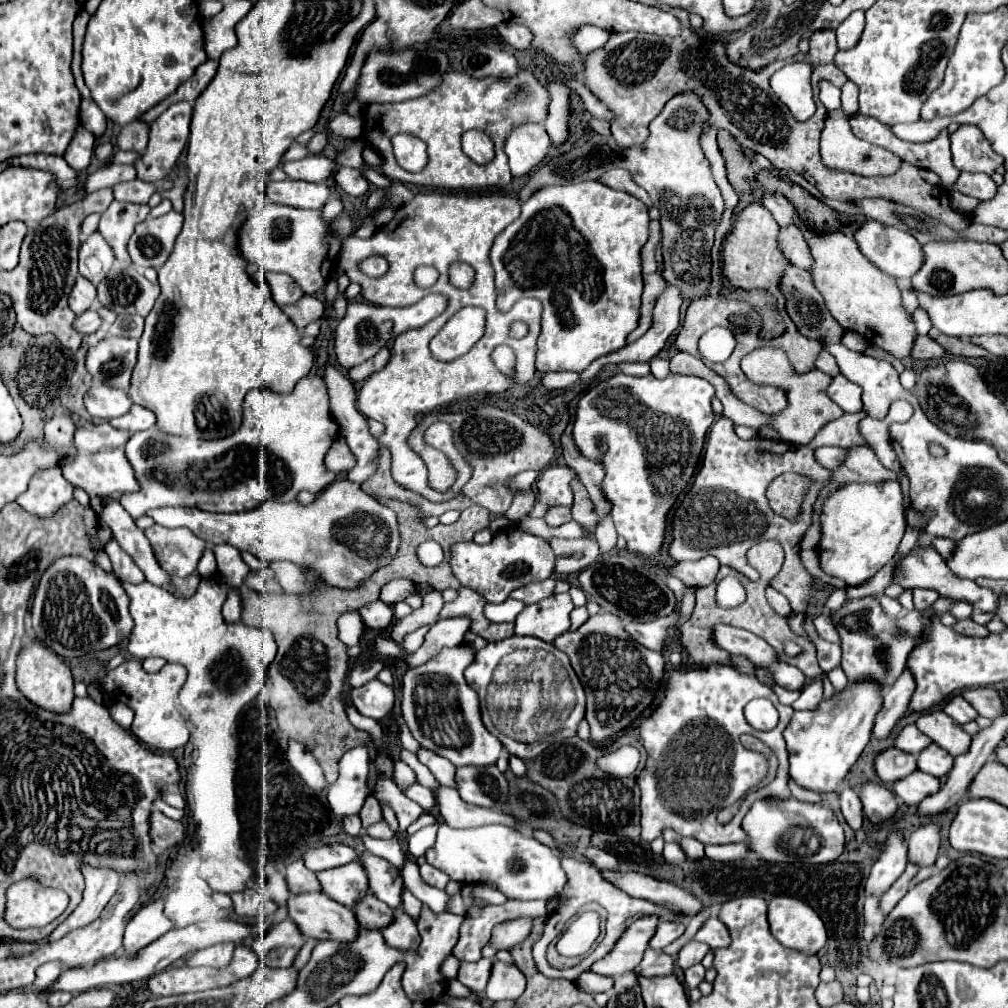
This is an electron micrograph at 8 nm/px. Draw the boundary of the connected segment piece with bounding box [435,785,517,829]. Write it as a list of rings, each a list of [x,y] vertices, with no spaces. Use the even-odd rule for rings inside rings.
[[[439,785],[437,791],[435,791],[435,797],[437,797],[439,815],[443,817],[443,821],[449,827],[473,829],[473,827],[483,827],[483,825],[493,825],[493,823],[517,827],[515,819],[511,819],[511,815],[463,803],[463,799],[457,793],[457,789],[453,789],[453,787]]]

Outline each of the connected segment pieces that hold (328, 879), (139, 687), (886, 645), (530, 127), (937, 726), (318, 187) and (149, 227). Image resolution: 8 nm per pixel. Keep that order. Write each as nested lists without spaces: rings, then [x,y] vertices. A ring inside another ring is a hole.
[[[351,861],[341,867],[319,871],[317,879],[325,895],[335,899],[337,903],[343,903],[349,909],[353,909],[353,905],[367,891],[367,873],[363,871],[359,861]]]
[[[131,660],[126,661],[124,664],[115,669],[111,669],[111,671],[107,671],[107,679],[103,679],[103,689],[107,691],[107,695],[109,695],[109,691],[111,691],[111,699],[113,699],[113,701],[121,701],[121,703],[129,705],[129,707],[135,711],[137,721],[133,721],[133,725],[131,725],[131,733],[133,733],[133,735],[135,735],[141,743],[145,743],[147,747],[157,749],[157,751],[175,751],[175,749],[179,749],[179,747],[185,747],[185,745],[187,745],[187,741],[189,741],[189,729],[187,729],[187,723],[185,723],[183,715],[181,715],[181,713],[179,713],[179,709],[177,709],[177,693],[179,693],[179,689],[181,689],[181,687],[183,687],[183,683],[185,683],[185,675],[187,675],[187,671],[185,671],[185,667],[183,667],[183,665],[173,665],[173,663],[167,663],[167,665],[159,671],[159,673],[147,673],[147,671],[143,669],[141,662]]]
[[[875,597],[851,599],[841,609],[833,611],[831,621],[841,637],[841,649],[843,649],[841,667],[847,679],[859,681],[865,677],[875,677],[885,687],[891,687],[895,679],[903,673],[907,657],[915,645],[915,635],[919,635],[919,631],[923,629],[919,619],[923,619],[923,614],[919,611],[908,613],[908,617],[891,619],[881,611]],[[895,627],[903,627],[907,631],[907,639],[895,639]]]
[[[523,123],[517,125],[505,139],[505,155],[509,157],[509,167],[513,177],[521,177],[541,163],[547,155],[551,139],[543,125]]]
[[[943,711],[923,713],[919,715],[915,725],[921,733],[925,733],[933,743],[937,743],[941,749],[945,749],[953,757],[961,755],[971,745],[971,737],[961,729],[959,723],[955,723]]]
[[[271,181],[267,183],[267,191],[265,191],[267,199],[271,203],[279,203],[279,205],[289,205],[289,207],[297,207],[297,209],[323,209],[327,197],[329,197],[329,189],[325,183],[309,183],[309,181]]]
[[[169,211],[167,215],[153,219],[147,217],[143,223],[135,227],[135,233],[129,239],[129,257],[137,271],[145,271],[147,267],[159,269],[169,259],[175,239],[183,227],[183,213]]]

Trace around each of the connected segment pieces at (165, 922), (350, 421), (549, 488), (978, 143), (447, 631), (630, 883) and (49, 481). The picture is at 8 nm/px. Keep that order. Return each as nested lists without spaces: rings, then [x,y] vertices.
[[[155,899],[141,907],[131,921],[127,923],[127,931],[123,935],[123,949],[125,953],[133,955],[145,945],[153,943],[169,929],[173,929],[173,921],[165,915],[165,899]]]
[[[327,367],[325,369],[325,383],[327,383],[327,389],[329,389],[329,397],[331,397],[331,411],[333,411],[333,417],[335,421],[339,423],[341,427],[341,435],[347,439],[347,445],[351,449],[351,453],[355,455],[357,459],[357,465],[347,473],[347,479],[353,481],[353,483],[363,483],[367,481],[373,473],[375,473],[375,467],[377,467],[377,441],[375,437],[369,433],[369,427],[367,427],[367,421],[365,417],[359,413],[357,409],[357,393],[353,389],[353,383],[347,379],[347,375],[343,375],[339,369],[335,367]]]
[[[565,465],[547,467],[537,479],[537,499],[529,517],[545,517],[551,507],[571,507],[573,493],[569,481],[575,477],[575,471]]]
[[[961,125],[955,133],[951,133],[951,153],[953,165],[959,171],[993,175],[997,165],[1003,165],[1003,157],[991,149],[987,137],[973,125]]]
[[[453,617],[453,619],[439,619],[429,633],[425,635],[425,643],[407,657],[407,667],[419,667],[427,663],[427,659],[435,657],[443,647],[457,647],[465,641],[465,635],[471,629],[469,617]]]
[[[597,869],[605,881],[609,881],[613,887],[619,891],[631,895],[631,897],[641,897],[649,899],[653,903],[671,907],[673,911],[683,911],[687,917],[693,917],[699,911],[699,901],[689,893],[683,891],[681,887],[675,887],[667,881],[653,879],[645,873],[635,873],[635,871],[617,871],[617,869]]]
[[[55,467],[51,471],[39,471],[31,479],[31,487],[19,495],[17,503],[33,515],[51,517],[61,505],[73,499],[73,493],[74,487],[63,479],[61,469]]]

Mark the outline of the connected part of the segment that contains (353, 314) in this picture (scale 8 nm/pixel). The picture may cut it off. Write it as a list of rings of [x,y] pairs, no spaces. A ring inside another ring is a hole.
[[[431,293],[427,297],[423,297],[417,305],[411,307],[403,307],[403,309],[391,309],[391,307],[375,307],[369,303],[351,303],[347,307],[347,315],[343,317],[343,321],[335,327],[335,355],[337,355],[337,363],[343,369],[351,369],[357,367],[361,363],[365,363],[367,359],[375,357],[379,353],[381,347],[385,347],[385,343],[407,331],[407,329],[417,329],[423,327],[427,321],[439,317],[447,307],[447,299],[443,295]]]

